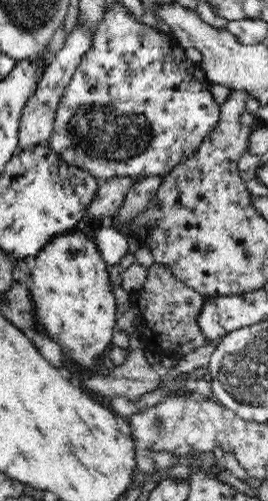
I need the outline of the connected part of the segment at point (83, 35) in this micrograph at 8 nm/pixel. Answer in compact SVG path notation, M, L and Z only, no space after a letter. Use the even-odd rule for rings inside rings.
M77 22L75 28L66 35L63 48L55 53L53 61L45 67L42 78L36 83L36 91L23 108L18 127L18 148L23 151L30 150L37 144L47 143L52 135L55 113L63 91L69 85L81 58L92 46L93 31L82 29L83 24Z

